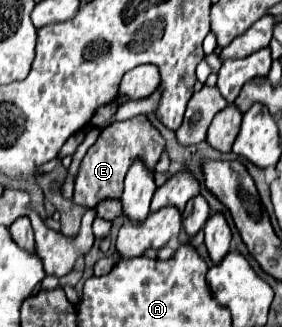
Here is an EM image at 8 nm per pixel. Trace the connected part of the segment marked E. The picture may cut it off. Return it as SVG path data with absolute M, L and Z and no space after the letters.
M136 115L132 119L112 123L106 127L98 141L88 149L80 173L76 177L76 189L74 189L74 203L82 207L94 209L104 199L118 199L122 195L122 183L130 169L130 165L136 159L142 159L144 165L154 171L160 155L164 151L164 139L162 135L152 127L152 123L146 119L146 115Z

